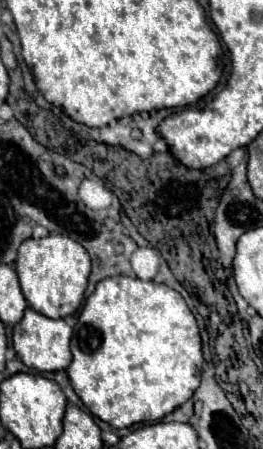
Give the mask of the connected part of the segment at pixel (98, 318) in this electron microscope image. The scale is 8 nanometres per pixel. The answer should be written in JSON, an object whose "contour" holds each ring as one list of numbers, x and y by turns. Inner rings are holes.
{"contour":[[112,276,98,282,74,326,72,354,74,360,66,372,74,392,94,416,114,428,156,422,180,408,200,386,204,364,198,322,184,298,166,284,144,282,130,276]]}

